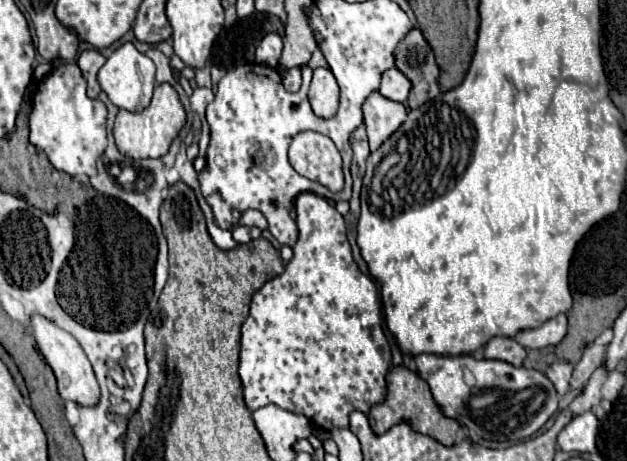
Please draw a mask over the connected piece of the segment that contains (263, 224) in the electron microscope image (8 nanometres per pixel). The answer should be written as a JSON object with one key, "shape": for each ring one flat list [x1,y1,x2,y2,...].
{"shape":[[246,210,246,212,242,214,240,224,242,224,242,226,258,226,260,230,266,230,266,228,268,228,268,222,266,222,264,214,252,212,252,210]]}

